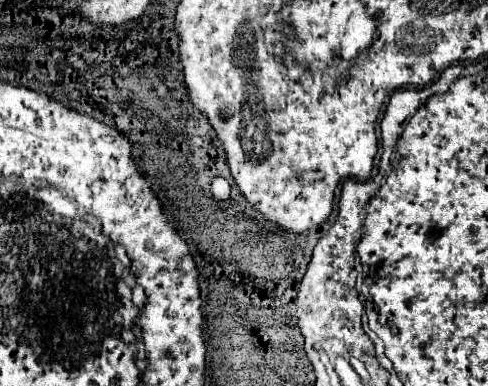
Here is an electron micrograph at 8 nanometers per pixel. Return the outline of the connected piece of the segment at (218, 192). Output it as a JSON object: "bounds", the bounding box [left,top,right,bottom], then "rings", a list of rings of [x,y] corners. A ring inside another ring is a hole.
{"bounds":[211,178,229,200],"rings":[[[215,178],[211,184],[213,196],[219,200],[227,200],[229,198],[229,182],[225,178]]]}

